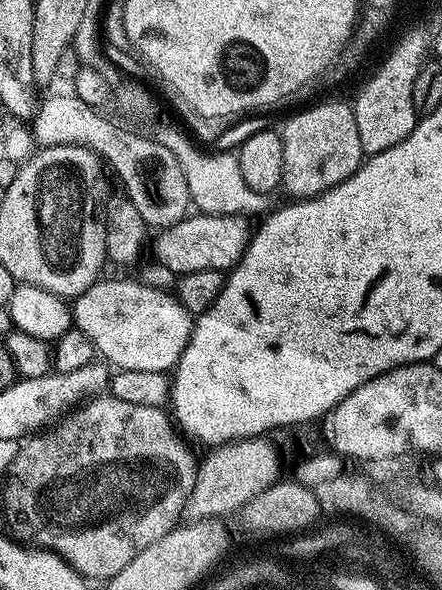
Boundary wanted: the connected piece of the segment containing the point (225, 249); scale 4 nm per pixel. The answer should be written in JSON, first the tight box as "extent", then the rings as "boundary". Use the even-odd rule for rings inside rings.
{"extent":[154,212,252,275],"boundary":[[[199,212],[196,217],[187,215],[181,221],[161,230],[154,241],[157,264],[168,267],[175,275],[221,269],[229,271],[244,255],[252,236],[252,225],[239,214],[208,214]]]}

